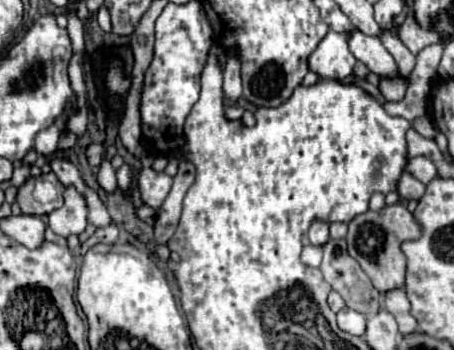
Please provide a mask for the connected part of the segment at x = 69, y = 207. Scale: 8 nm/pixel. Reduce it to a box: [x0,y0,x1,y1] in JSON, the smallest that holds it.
[48,187,88,237]

